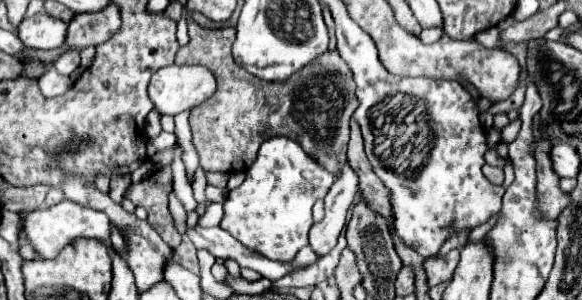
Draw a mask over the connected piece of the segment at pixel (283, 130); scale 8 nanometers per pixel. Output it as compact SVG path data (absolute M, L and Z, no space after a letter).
M188 24L190 42L182 46L176 54L178 64L202 64L214 72L214 78L218 80L218 92L206 104L200 104L198 108L192 108L190 112L190 126L194 136L194 146L200 156L200 166L210 172L240 172L240 162L244 168L250 168L250 164L256 160L256 152L264 138L270 136L288 136L294 138L302 148L316 158L326 170L338 174L342 164L346 162L346 146L350 138L350 118L354 110L358 108L356 88L354 88L354 76L348 68L348 64L338 56L338 50L326 50L314 64L308 64L302 68L302 72L290 76L290 80L270 84L266 80L258 80L256 76L250 76L240 64L236 64L232 56L232 44L236 38L236 28L226 26L218 30L202 28L198 24Z

